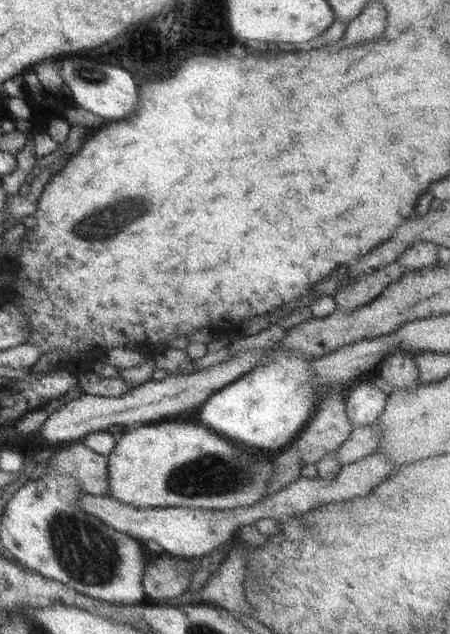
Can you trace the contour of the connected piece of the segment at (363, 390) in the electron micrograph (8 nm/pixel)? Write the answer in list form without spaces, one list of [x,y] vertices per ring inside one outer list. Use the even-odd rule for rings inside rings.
[[[359,379],[346,392],[346,414],[353,428],[374,425],[385,410],[388,396],[373,381]]]

